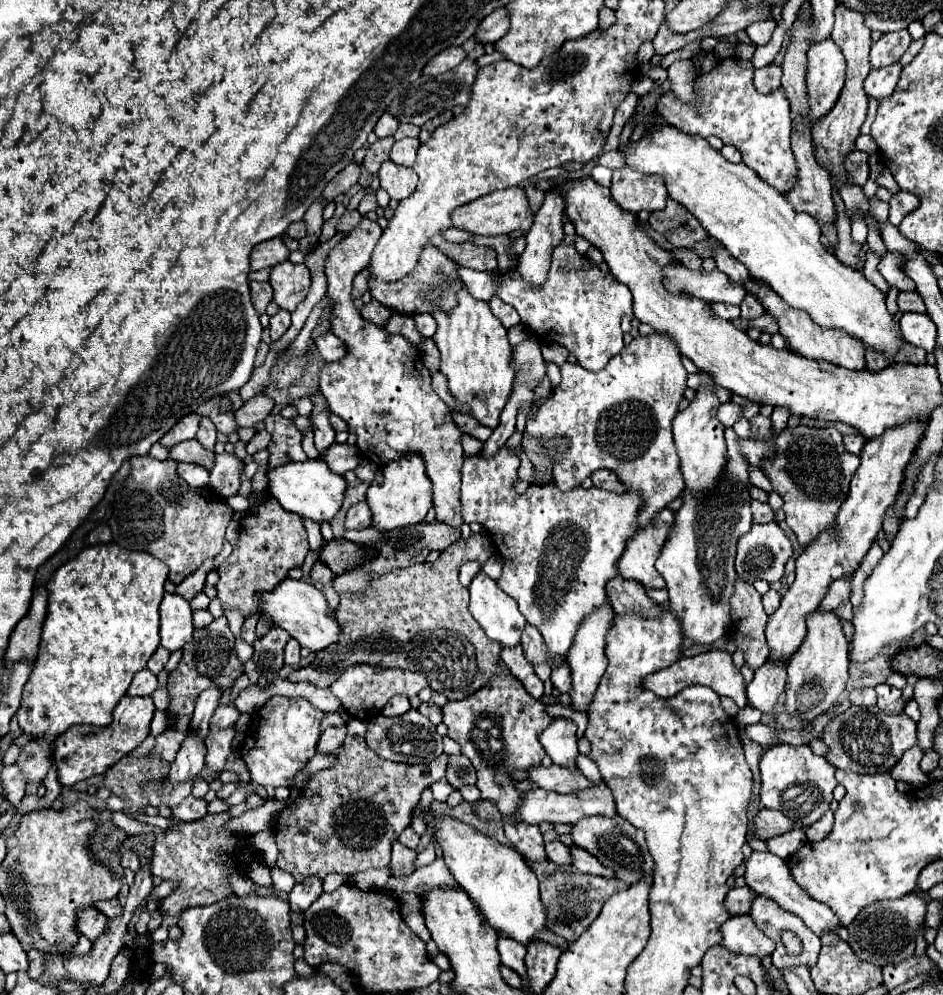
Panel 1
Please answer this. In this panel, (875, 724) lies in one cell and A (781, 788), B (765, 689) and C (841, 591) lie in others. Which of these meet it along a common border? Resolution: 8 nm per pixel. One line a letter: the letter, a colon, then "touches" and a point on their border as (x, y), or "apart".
A: touches (830, 763)
B: apart
C: apart

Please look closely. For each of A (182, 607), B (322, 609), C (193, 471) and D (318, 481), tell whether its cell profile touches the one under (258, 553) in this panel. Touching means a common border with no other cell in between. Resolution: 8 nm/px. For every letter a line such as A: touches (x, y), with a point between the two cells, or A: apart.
A: apart
B: touches (270, 591)
C: apart
D: touches (283, 507)

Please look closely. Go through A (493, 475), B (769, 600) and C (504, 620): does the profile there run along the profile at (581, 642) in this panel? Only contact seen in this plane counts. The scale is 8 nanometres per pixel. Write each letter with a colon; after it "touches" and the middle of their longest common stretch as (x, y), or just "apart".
A: touches (580, 623)
B: apart
C: apart

